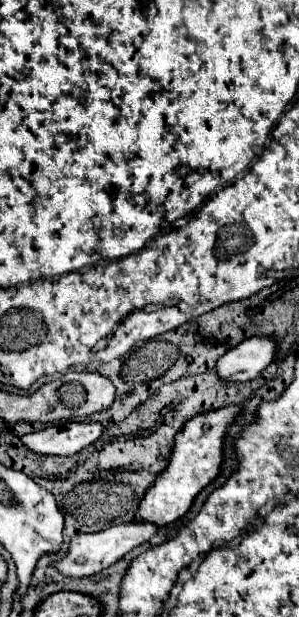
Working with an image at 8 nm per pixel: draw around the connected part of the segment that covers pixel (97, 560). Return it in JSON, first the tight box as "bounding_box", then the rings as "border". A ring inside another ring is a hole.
{"bounding_box":[56,521,158,577],"border":[[[130,521],[124,525],[114,525],[110,529],[98,531],[98,533],[82,533],[74,535],[70,543],[68,555],[56,563],[56,569],[66,577],[92,577],[94,573],[100,573],[102,569],[114,565],[120,557],[124,557],[134,547],[146,543],[152,535],[156,535],[158,527],[148,521]]]}

